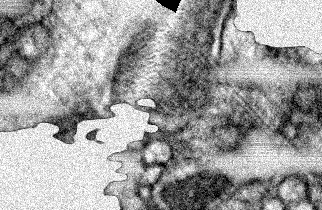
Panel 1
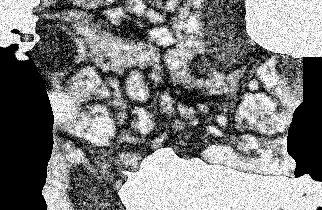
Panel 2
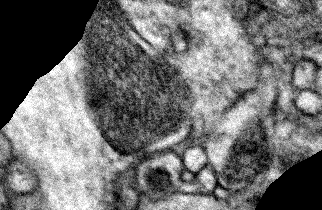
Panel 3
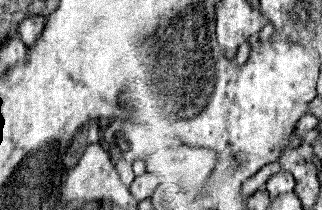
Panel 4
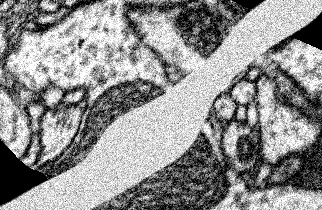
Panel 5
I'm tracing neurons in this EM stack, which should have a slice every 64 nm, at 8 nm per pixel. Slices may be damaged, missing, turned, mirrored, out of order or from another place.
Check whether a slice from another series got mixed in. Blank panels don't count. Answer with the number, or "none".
2

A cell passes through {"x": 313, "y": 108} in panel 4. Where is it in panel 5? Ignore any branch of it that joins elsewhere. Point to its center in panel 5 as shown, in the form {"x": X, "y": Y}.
{"x": 43, "y": 18}

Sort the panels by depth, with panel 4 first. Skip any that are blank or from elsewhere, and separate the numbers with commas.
4, 5, 3, 1

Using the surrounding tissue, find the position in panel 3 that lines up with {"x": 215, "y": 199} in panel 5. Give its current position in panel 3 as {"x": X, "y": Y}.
{"x": 111, "y": 140}

